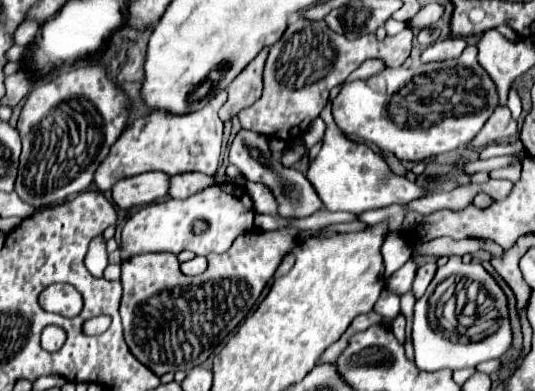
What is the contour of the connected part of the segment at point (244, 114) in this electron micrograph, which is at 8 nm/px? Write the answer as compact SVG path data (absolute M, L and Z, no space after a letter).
M296 16L286 28L284 36L270 48L264 68L262 96L252 106L240 110L238 120L244 128L256 130L264 136L282 138L286 142L298 138L320 114L334 86L342 84L368 58L382 58L388 68L402 66L410 56L412 38L412 30L404 28L400 34L392 38L386 36L382 42L378 42L374 34L348 40L346 36L332 32L324 20L314 22L304 16Z

